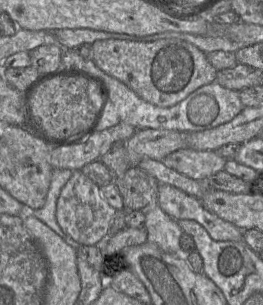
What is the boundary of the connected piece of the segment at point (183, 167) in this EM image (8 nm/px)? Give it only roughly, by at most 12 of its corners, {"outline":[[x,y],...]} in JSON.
{"outline":[[178,149],[162,160],[198,181],[224,170],[215,151]]}

